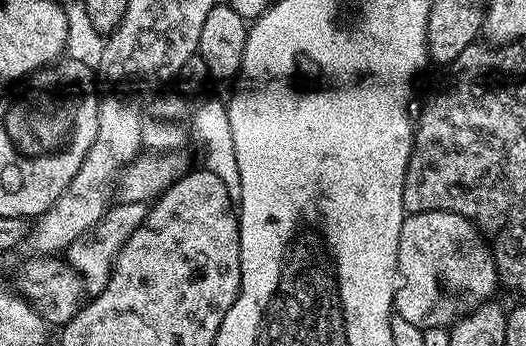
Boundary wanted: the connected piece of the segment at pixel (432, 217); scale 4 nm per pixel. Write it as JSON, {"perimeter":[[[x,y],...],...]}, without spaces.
{"perimeter":[[[414,212],[406,215],[399,230],[397,250],[397,289],[393,293],[396,315],[402,316],[419,329],[449,328],[465,313],[481,304],[488,304],[499,288],[497,267],[485,238],[472,222],[454,212]]]}

